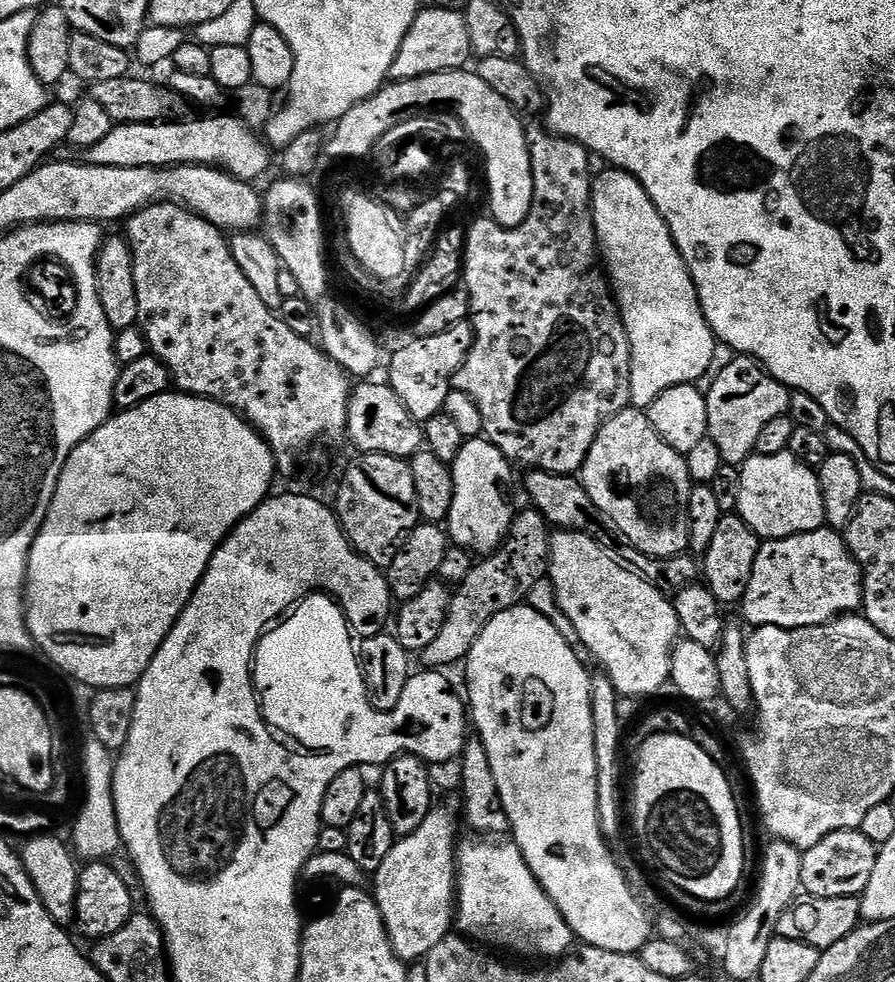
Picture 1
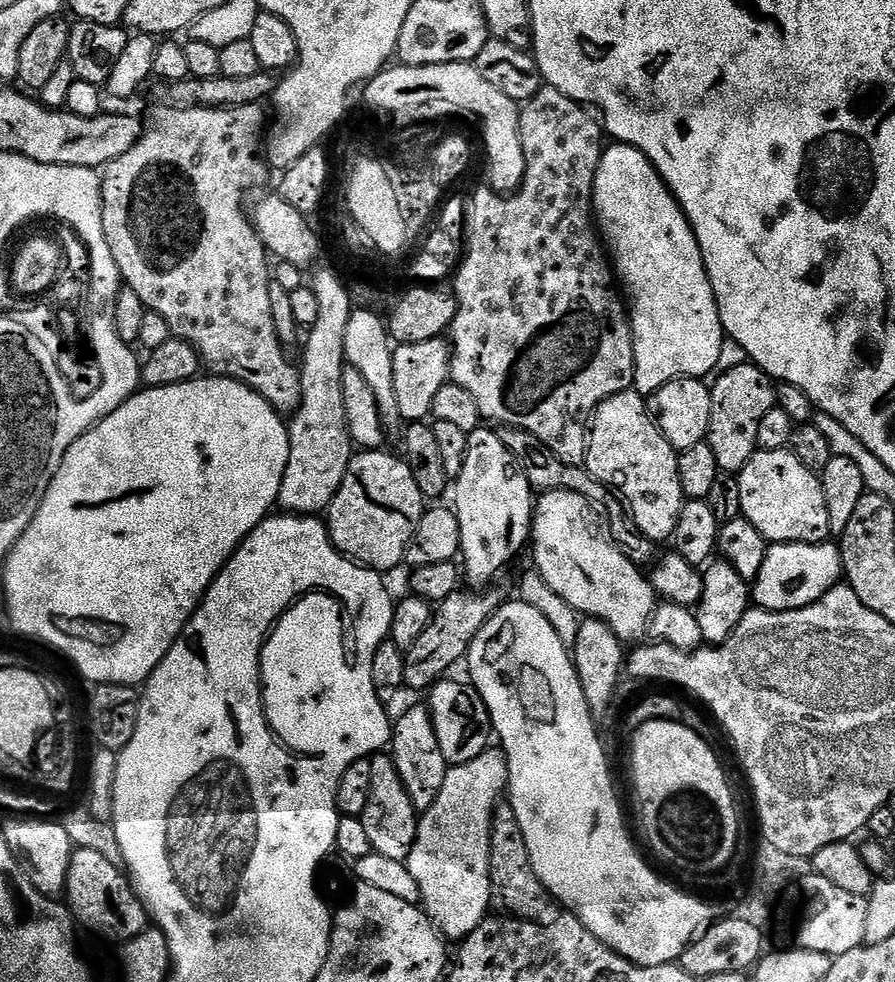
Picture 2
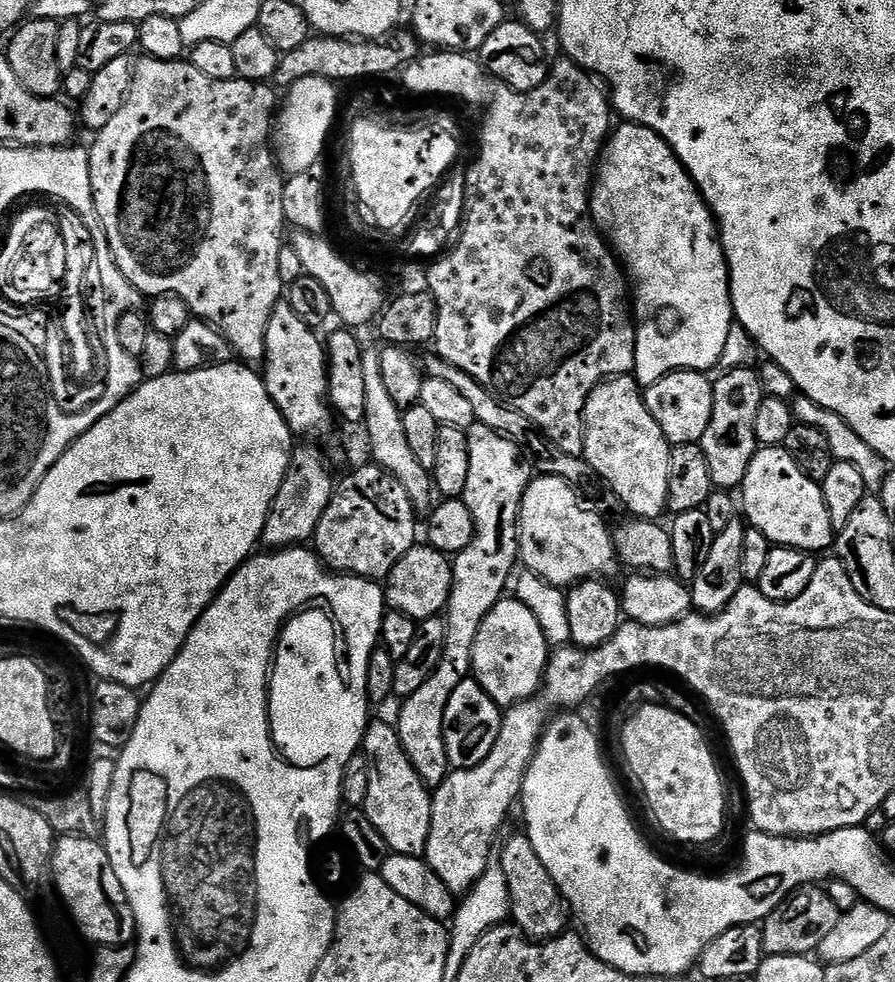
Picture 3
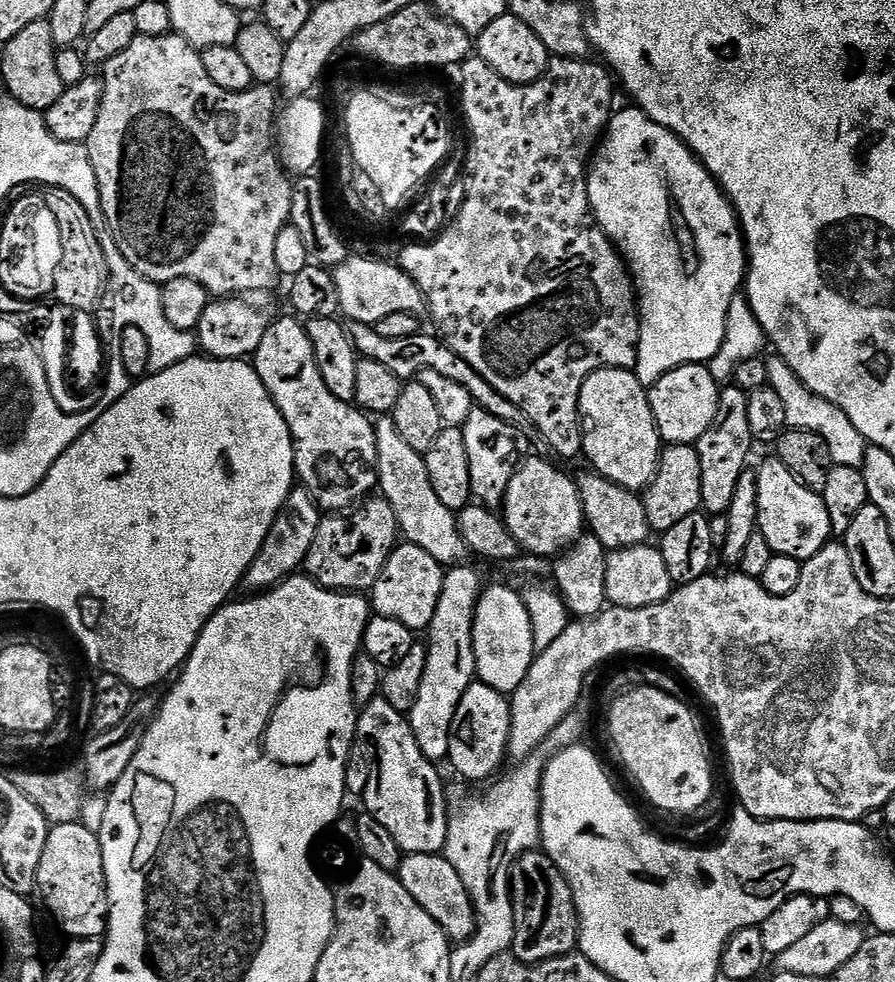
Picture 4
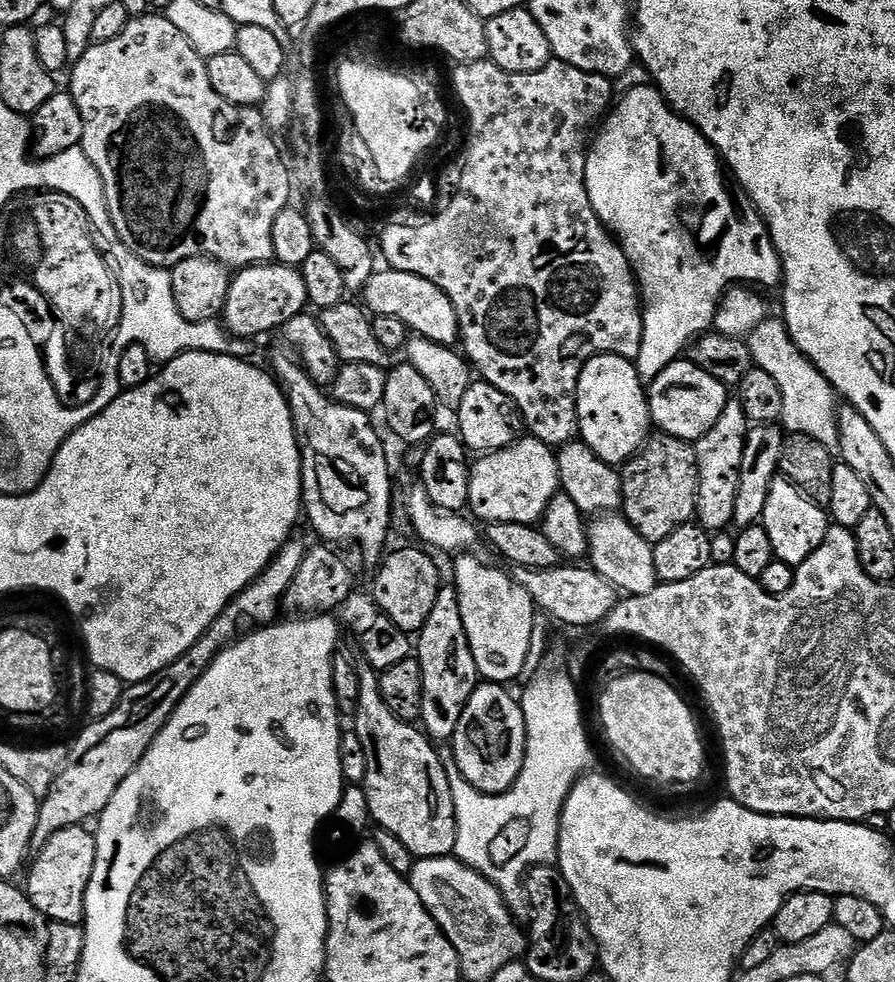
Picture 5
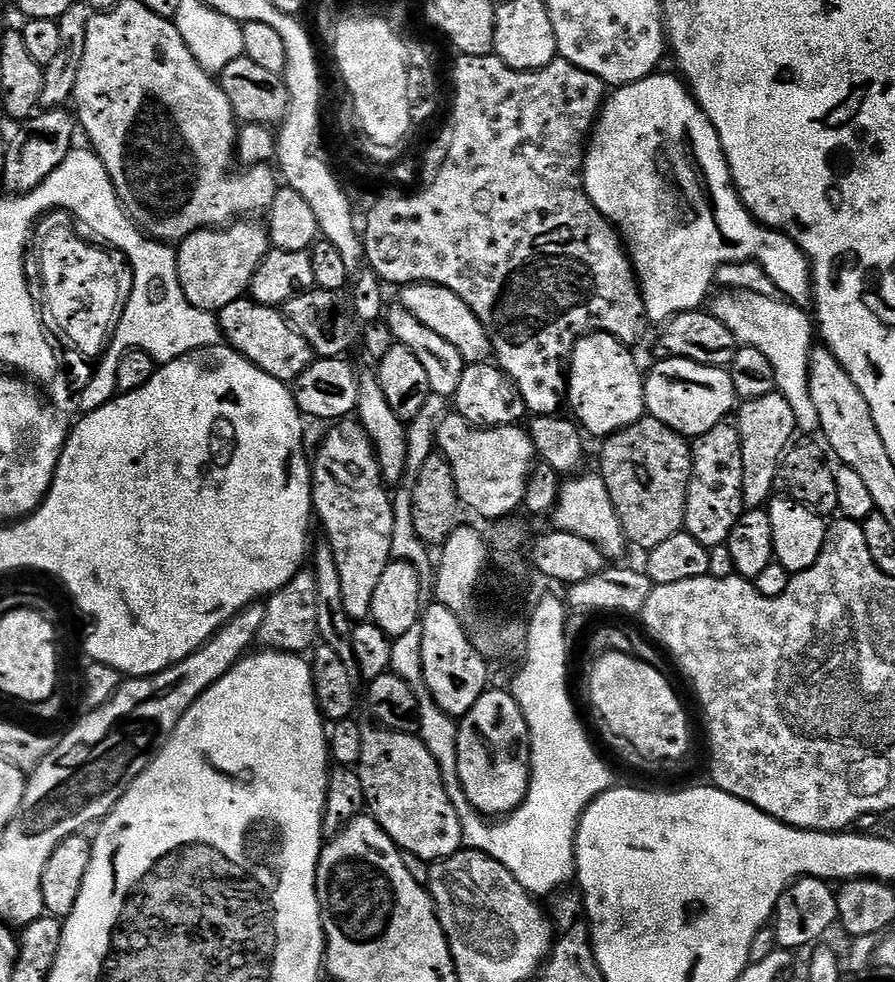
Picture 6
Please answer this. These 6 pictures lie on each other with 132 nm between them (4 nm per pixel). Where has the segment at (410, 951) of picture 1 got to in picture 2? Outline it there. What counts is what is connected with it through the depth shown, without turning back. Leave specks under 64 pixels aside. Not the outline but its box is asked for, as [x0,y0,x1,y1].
[406,746,508,942]

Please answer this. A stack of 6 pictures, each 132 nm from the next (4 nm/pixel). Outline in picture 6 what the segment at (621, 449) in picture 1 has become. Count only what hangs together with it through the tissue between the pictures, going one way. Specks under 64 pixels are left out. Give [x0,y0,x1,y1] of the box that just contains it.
[567,332,646,438]

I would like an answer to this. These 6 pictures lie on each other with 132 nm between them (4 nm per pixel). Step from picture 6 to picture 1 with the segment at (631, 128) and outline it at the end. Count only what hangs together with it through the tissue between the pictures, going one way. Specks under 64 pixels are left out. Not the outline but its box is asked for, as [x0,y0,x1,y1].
[592,167,718,410]

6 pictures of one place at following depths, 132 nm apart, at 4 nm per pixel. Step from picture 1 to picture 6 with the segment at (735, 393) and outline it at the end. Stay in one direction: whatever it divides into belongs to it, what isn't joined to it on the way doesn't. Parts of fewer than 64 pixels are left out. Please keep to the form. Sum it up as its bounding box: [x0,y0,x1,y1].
[684,422,746,550]

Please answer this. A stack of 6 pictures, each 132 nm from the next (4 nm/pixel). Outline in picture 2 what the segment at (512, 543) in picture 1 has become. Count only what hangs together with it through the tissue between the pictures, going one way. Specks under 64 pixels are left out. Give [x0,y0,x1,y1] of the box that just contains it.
[403,586,506,693]

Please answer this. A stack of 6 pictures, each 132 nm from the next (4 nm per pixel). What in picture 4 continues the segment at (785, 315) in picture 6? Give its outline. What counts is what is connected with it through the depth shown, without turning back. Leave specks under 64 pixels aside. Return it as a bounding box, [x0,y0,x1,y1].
[767,354,867,469]

